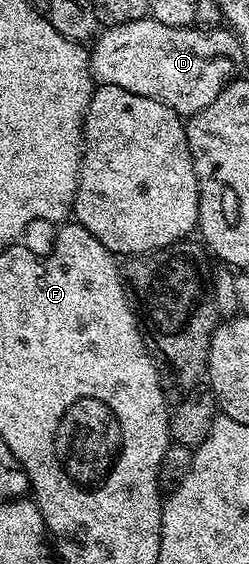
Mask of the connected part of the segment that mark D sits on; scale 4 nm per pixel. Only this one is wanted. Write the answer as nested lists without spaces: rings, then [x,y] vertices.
[[[151,16],[140,21],[109,25],[90,45],[93,78],[106,85],[117,85],[126,91],[158,99],[175,113],[197,113],[214,103],[226,79],[233,76],[228,45],[214,34],[199,27],[179,29],[163,25],[153,21]]]

